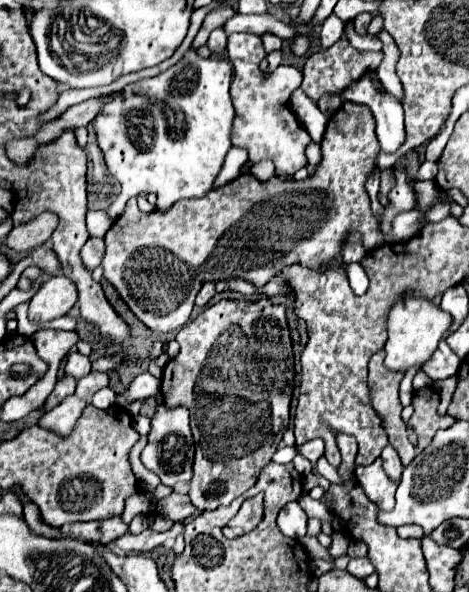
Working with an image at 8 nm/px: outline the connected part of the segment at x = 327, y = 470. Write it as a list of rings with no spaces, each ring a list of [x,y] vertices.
[[[324,455],[320,457],[316,463],[316,471],[332,484],[341,484],[341,482],[343,482],[337,472],[337,469],[329,464]]]

